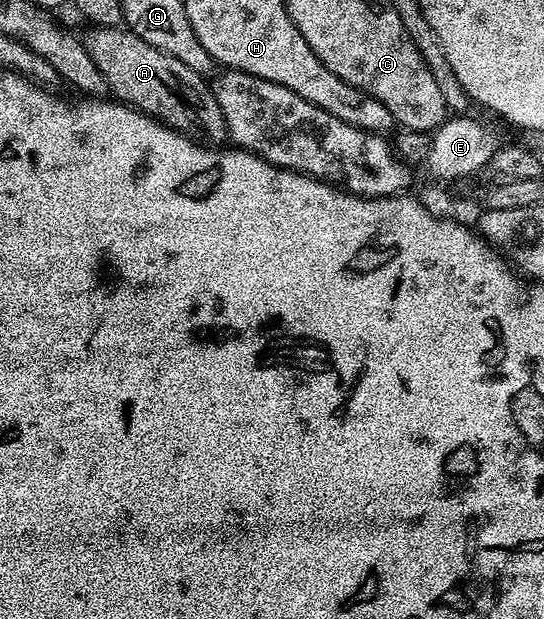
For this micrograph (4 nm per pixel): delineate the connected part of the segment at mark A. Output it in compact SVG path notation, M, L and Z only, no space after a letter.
M106 25L89 30L82 37L86 51L102 71L109 90L117 98L123 99L133 109L149 113L163 125L187 133L193 139L220 143L223 142L220 140L229 136L222 107L218 107L218 99L214 99L209 82L201 74L186 67L182 59L174 59L174 55L158 51L158 47L146 43L146 39L127 27Z

